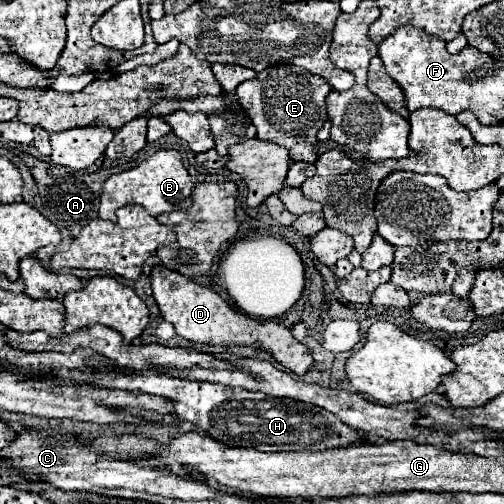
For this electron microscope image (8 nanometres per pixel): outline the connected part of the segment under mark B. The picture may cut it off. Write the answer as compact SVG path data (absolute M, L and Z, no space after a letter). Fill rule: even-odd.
M157 150L151 158L143 160L139 166L113 174L105 180L101 192L99 218L115 222L115 210L125 204L141 204L151 216L187 208L193 202L193 180L181 162L181 154L177 150Z

